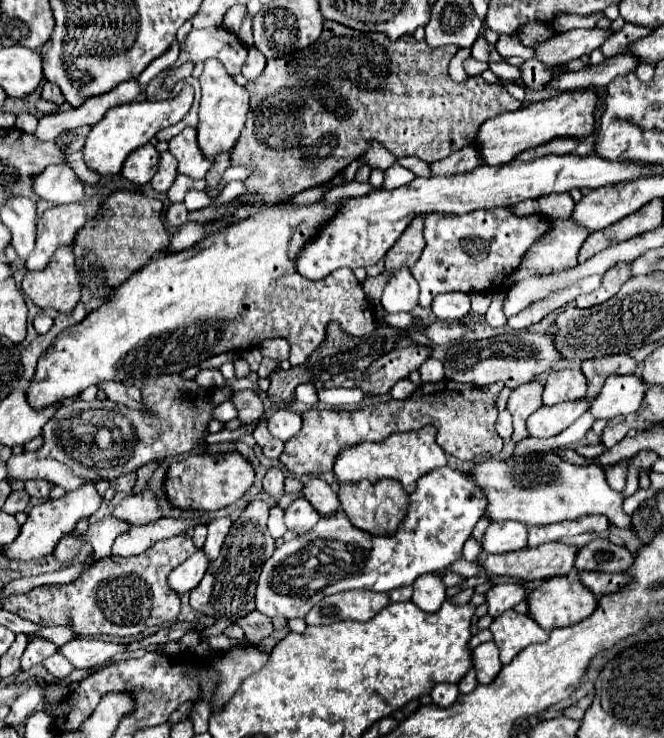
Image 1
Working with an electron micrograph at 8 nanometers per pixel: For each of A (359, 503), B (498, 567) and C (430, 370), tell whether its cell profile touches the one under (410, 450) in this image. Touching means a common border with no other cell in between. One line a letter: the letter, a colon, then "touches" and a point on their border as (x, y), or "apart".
A: touches (376, 482)
B: apart
C: apart

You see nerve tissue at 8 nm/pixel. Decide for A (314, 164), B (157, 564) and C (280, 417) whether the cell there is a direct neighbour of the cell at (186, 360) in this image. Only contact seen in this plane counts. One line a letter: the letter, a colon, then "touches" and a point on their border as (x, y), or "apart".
A: touches (270, 204)
B: apart
C: apart

